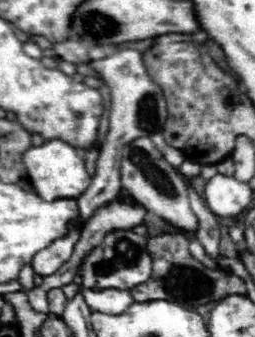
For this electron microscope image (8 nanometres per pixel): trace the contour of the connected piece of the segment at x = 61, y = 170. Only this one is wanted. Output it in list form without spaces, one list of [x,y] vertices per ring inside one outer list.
[[[45,140],[41,146],[31,146],[23,154],[23,164],[27,168],[27,176],[33,184],[33,190],[41,194],[41,198],[45,200],[79,198],[89,188],[89,182],[91,182],[91,176],[87,174],[83,158],[71,144],[63,140]]]

